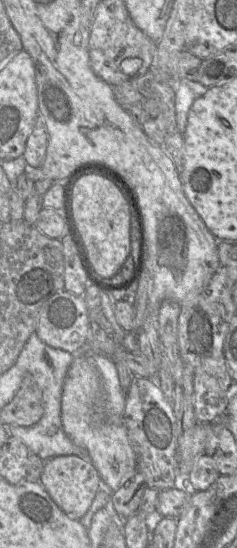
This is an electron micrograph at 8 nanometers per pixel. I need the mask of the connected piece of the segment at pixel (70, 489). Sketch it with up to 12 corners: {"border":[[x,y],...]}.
{"border":[[90,459],[45,460],[40,483],[80,520],[103,486]]}

